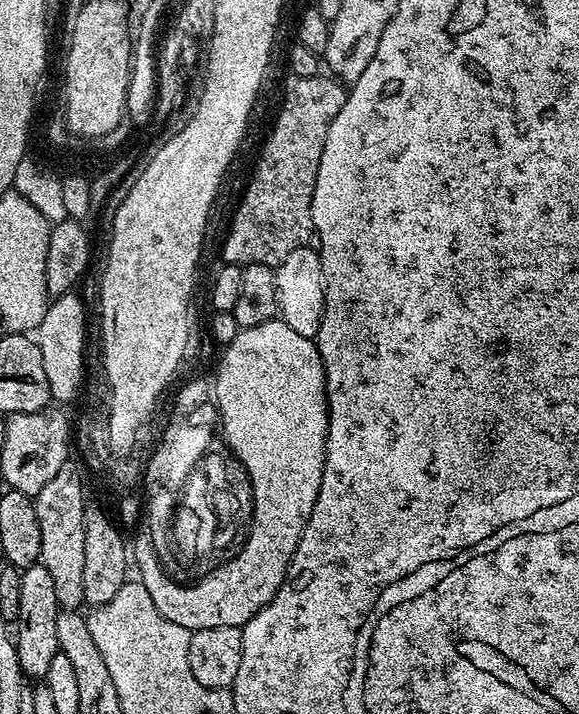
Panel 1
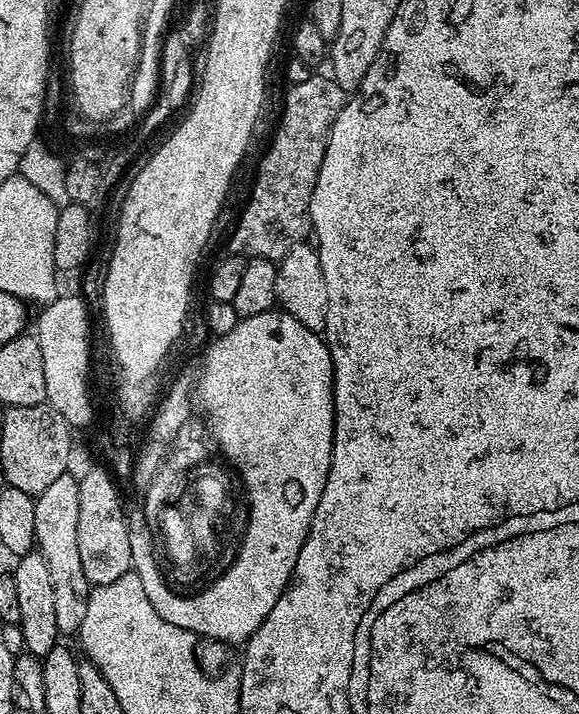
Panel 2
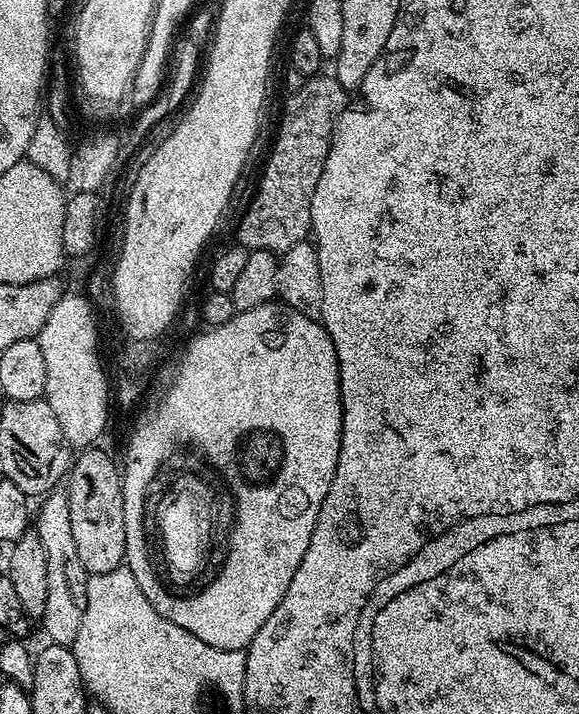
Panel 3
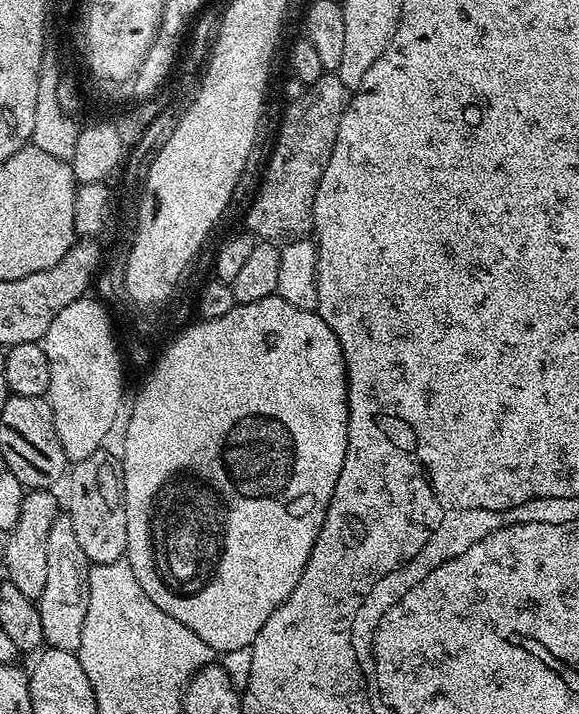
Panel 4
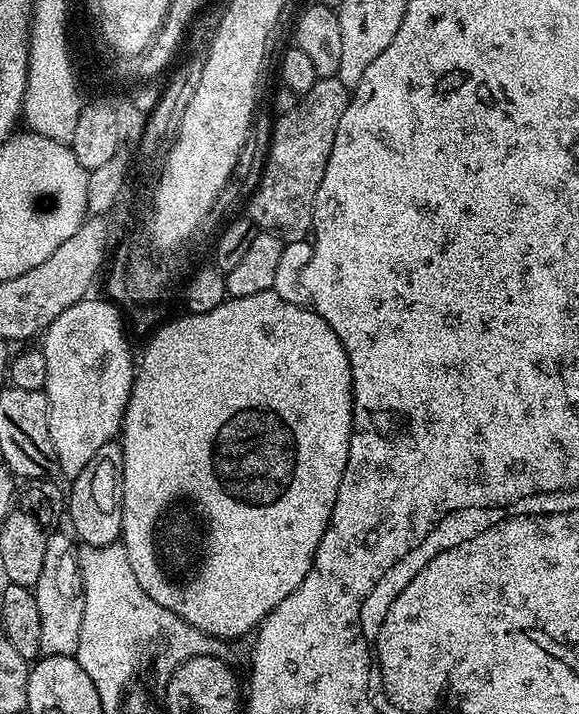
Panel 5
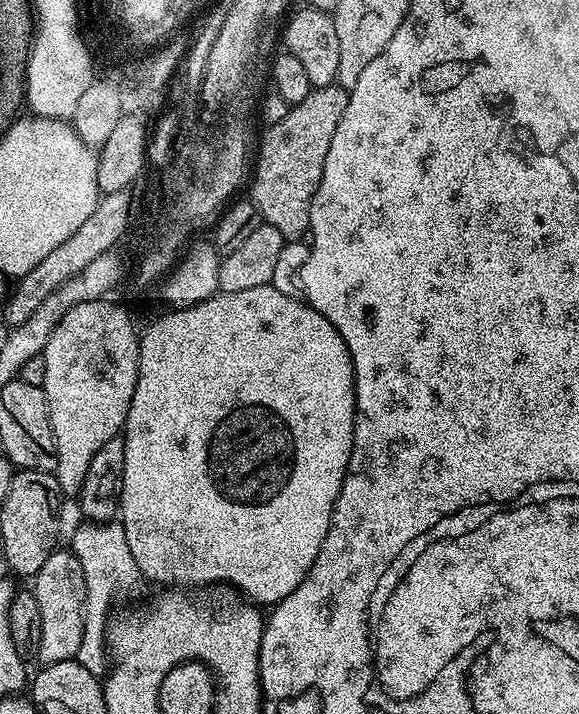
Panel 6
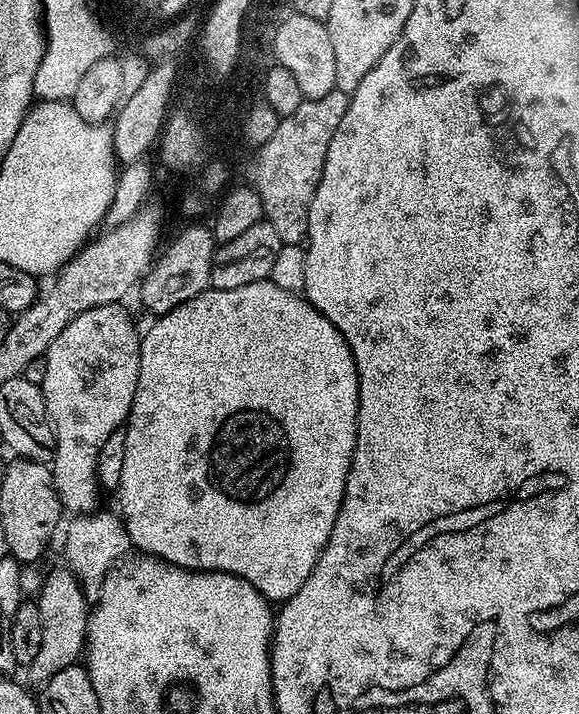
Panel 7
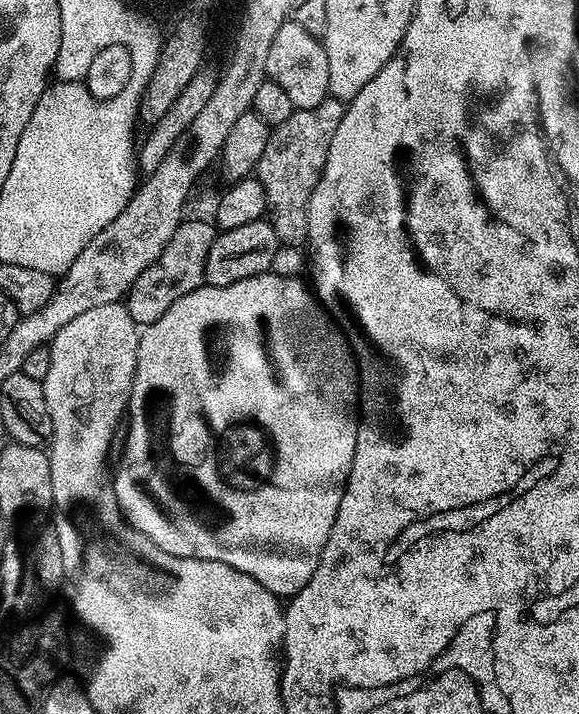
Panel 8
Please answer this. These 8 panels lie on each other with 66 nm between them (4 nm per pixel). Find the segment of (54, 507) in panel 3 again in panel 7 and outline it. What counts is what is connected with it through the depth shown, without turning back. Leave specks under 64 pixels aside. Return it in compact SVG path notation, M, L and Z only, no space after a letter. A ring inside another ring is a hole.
M60 566L45 578L44 585L40 588L40 596L35 597L35 602L42 614L42 642L38 646L34 662L26 666L29 680L27 683L43 686L50 682L50 678L54 678L54 674L58 674L58 670L66 670L66 666L81 659L88 638L90 601L84 596L83 586L71 569Z

